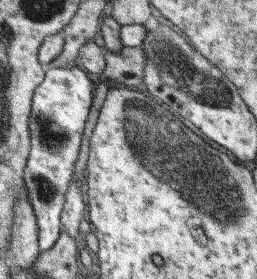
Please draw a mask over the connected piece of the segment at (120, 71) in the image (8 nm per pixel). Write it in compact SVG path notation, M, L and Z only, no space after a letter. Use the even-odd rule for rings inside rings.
M138 46L122 47L119 51L105 51L105 67L98 78L112 80L126 86L136 86L143 82L145 56Z

